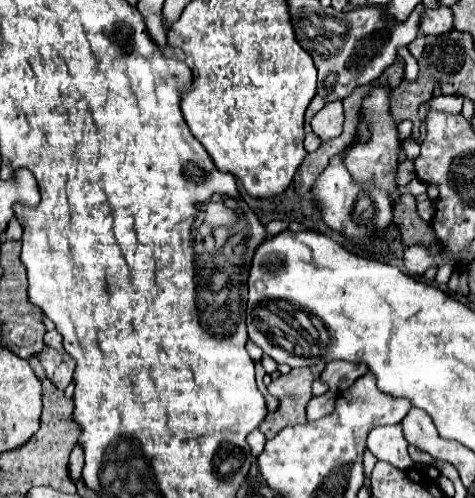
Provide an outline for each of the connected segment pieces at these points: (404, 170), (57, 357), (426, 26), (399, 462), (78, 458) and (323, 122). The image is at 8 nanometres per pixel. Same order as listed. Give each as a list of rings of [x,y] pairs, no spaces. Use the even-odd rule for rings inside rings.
[[[403,160],[397,164],[397,184],[399,186],[407,186],[413,178],[415,178],[415,168],[413,168],[413,160]]]
[[[43,348],[41,352],[37,352],[37,358],[39,358],[41,366],[45,368],[47,378],[59,390],[65,390],[71,384],[73,372],[75,372],[75,360],[67,352],[59,352],[59,350],[53,350],[53,348]]]
[[[439,8],[439,10],[423,10],[421,22],[419,22],[419,34],[445,34],[447,30],[453,28],[453,16],[449,8]]]
[[[401,424],[395,426],[377,426],[375,430],[369,432],[367,438],[367,448],[379,458],[385,460],[389,464],[393,464],[395,468],[411,468],[413,460],[407,454],[407,440],[403,436],[403,428]]]
[[[75,444],[75,450],[71,452],[71,464],[69,464],[69,474],[71,474],[73,482],[77,482],[81,478],[81,470],[83,470],[83,450]]]
[[[329,102],[329,104],[325,104],[323,110],[319,110],[313,116],[311,126],[313,126],[313,132],[317,134],[317,138],[321,142],[327,142],[327,140],[341,136],[343,120],[345,120],[343,104],[341,102]]]

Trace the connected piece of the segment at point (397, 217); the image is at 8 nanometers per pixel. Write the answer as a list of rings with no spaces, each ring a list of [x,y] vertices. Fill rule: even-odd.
[[[401,196],[399,204],[393,206],[393,224],[401,230],[401,242],[403,246],[413,246],[413,244],[425,244],[429,250],[435,254],[441,246],[435,244],[433,230],[429,222],[423,222],[417,216],[415,210],[415,196]]]

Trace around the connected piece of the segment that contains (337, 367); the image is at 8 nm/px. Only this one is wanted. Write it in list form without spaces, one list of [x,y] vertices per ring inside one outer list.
[[[329,362],[321,374],[321,380],[329,384],[331,390],[347,390],[359,376],[363,376],[367,368],[359,362]]]

